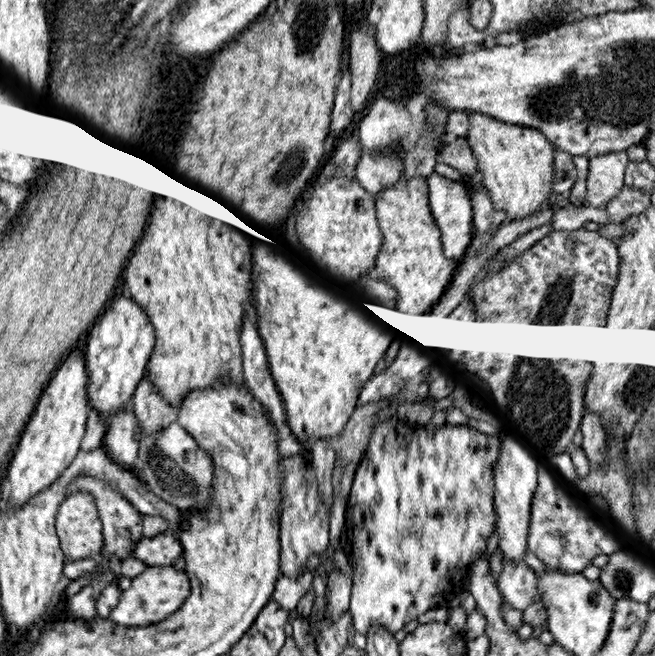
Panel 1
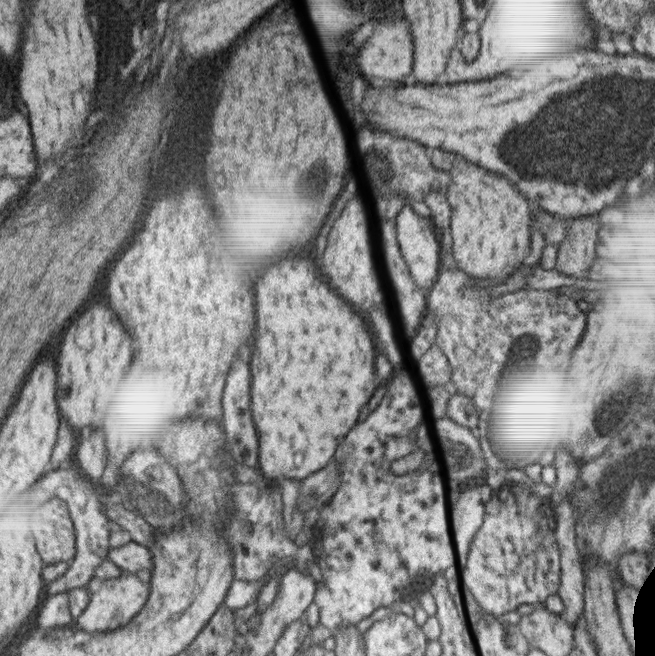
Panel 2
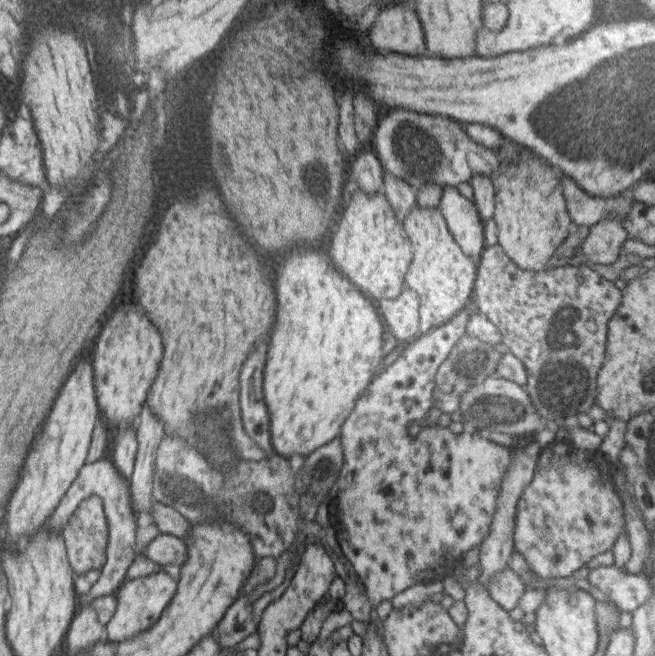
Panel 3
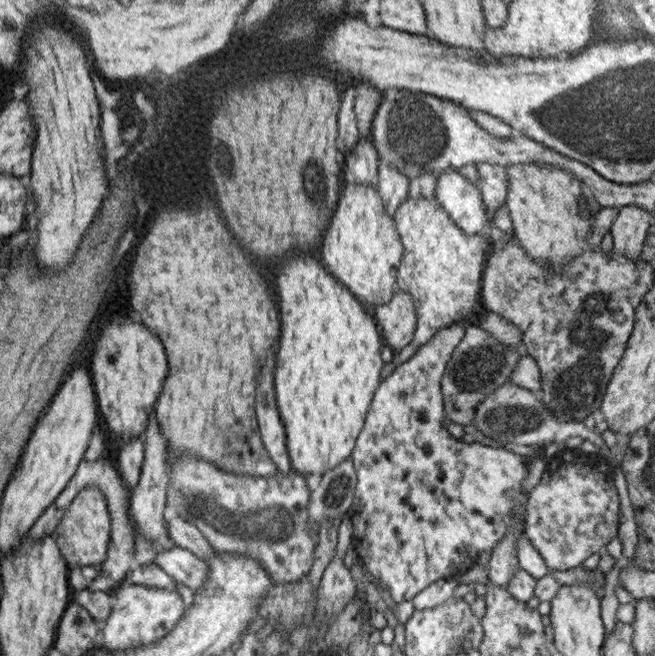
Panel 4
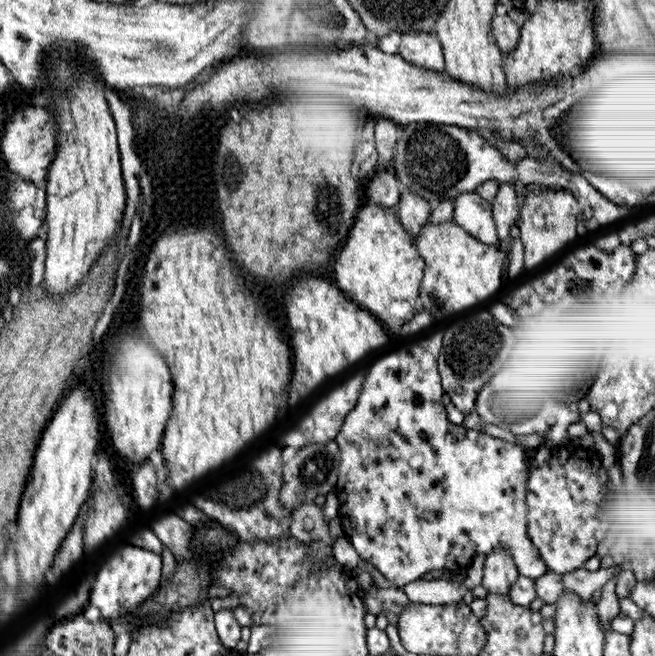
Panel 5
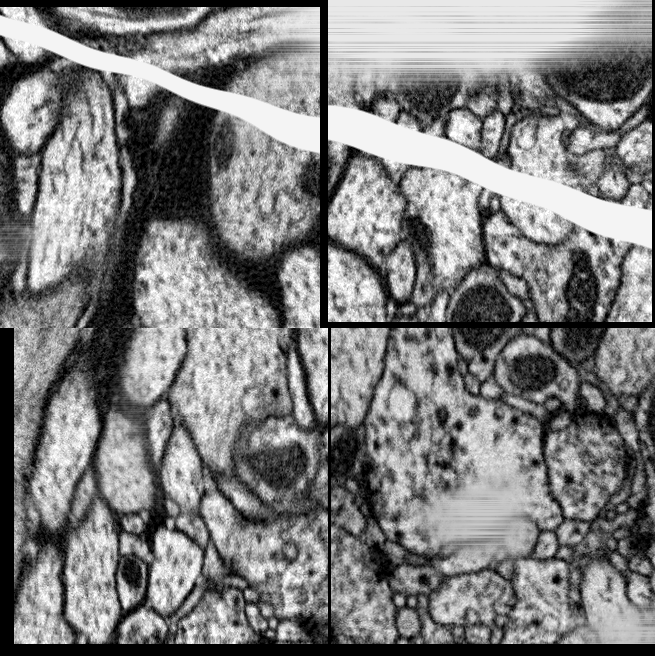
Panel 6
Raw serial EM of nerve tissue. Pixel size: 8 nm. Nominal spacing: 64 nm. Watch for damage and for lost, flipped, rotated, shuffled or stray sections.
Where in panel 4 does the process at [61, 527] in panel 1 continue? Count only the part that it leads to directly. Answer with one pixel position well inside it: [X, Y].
[83, 533]

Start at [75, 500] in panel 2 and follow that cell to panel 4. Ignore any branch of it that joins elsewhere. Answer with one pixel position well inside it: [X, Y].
[103, 473]

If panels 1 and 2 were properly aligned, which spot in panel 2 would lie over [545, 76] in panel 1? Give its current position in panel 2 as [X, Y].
[519, 118]

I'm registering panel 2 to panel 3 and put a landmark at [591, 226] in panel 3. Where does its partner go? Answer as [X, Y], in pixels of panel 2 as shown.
[567, 248]

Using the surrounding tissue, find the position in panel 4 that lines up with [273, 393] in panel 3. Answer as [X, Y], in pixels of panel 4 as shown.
[282, 401]

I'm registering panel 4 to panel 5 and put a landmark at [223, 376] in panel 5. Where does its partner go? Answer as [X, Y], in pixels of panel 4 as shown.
[222, 356]

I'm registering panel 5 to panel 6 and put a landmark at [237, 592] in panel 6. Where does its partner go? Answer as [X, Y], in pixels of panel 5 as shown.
[210, 602]

